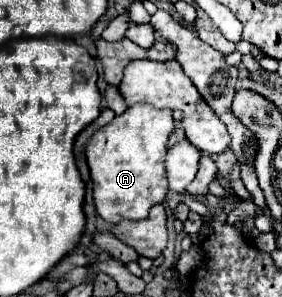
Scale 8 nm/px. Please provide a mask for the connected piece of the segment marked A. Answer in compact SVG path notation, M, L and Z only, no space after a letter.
M133 105L89 139L85 155L93 179L93 199L97 213L107 223L115 225L125 219L145 219L153 205L165 201L169 191L165 155L173 125L175 121L169 109Z

